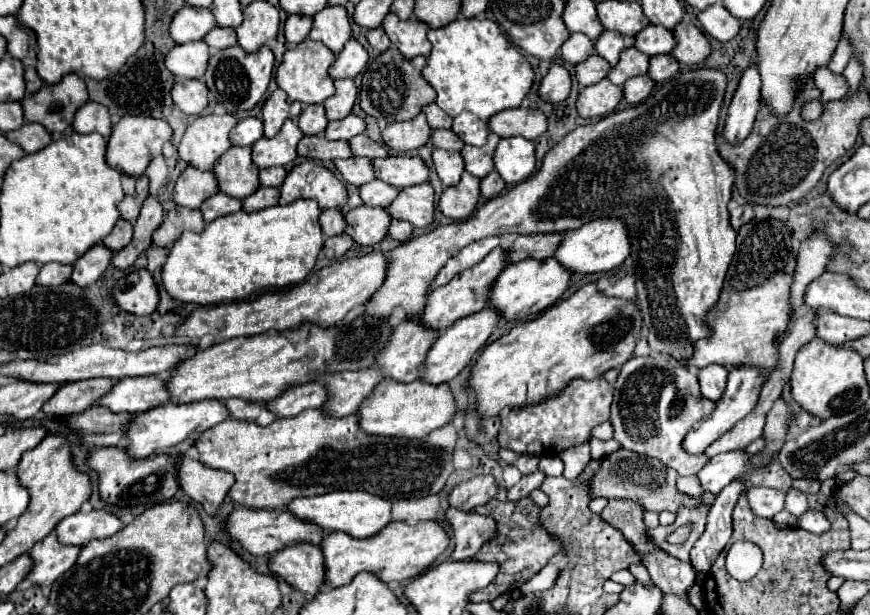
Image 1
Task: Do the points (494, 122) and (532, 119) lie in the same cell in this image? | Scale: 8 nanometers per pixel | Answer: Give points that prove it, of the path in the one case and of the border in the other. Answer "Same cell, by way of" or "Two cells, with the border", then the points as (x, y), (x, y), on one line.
Same cell, by way of (497, 124), (525, 129)

